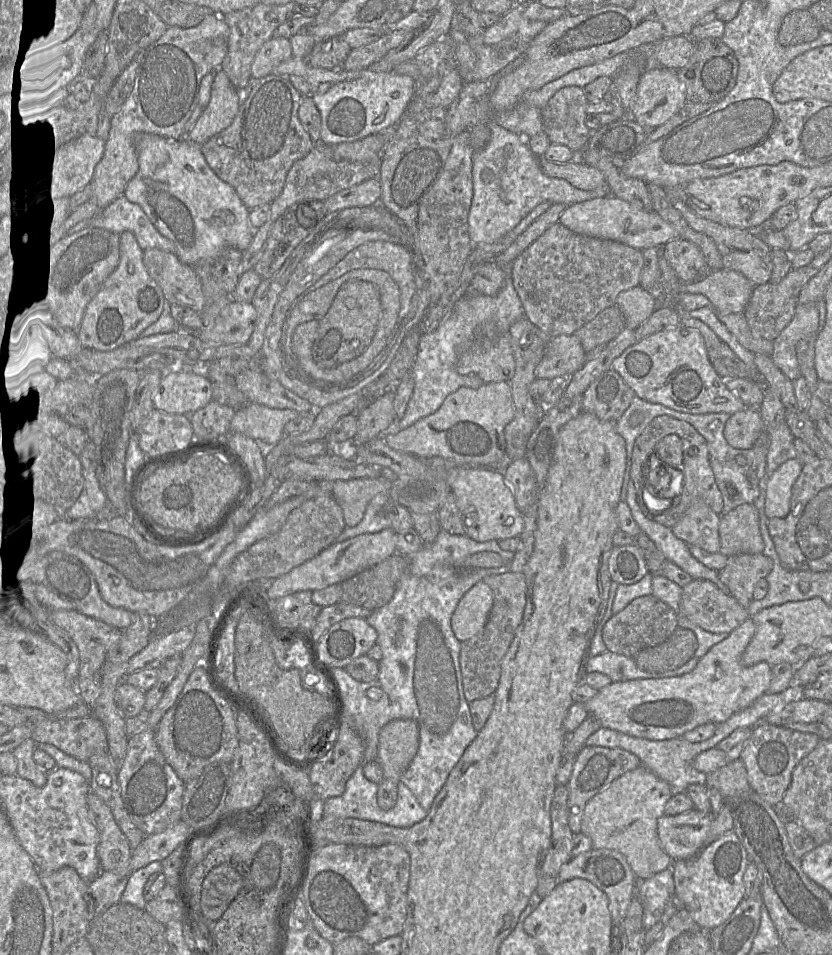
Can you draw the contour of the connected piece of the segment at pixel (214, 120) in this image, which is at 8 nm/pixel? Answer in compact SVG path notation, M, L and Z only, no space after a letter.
M216 70L209 104L204 108L194 128L185 137L202 145L231 125L239 110L239 96L225 72Z

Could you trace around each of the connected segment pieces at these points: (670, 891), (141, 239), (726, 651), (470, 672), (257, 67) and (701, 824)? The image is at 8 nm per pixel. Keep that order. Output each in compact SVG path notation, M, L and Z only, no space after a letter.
M672 867L649 879L637 880L636 895L642 905L643 926L648 930L661 919L667 902L675 896Z
M123 195L115 199L107 207L100 210L87 222L90 226L106 229L120 235L124 231L132 232L142 250L156 248L176 254L174 243L163 236L149 220L143 209L136 203L130 202Z
M749 616L724 640L712 646L691 672L661 679L611 682L583 704L601 727L648 740L678 738L705 723L718 725L725 722L767 693L770 685L770 664L759 662L745 667L740 661L755 630L756 626Z
M523 572L491 574L483 581L492 589L494 597L489 619L480 633L461 642L460 667L464 694L468 703L490 696L497 689L501 675L501 661L522 621L526 604L526 581Z
M271 38L256 54L251 66L251 80L272 74L274 67L292 57L291 42L287 38Z
M695 808L677 815L662 815L657 820L657 834L672 861L696 857L703 849L714 814Z

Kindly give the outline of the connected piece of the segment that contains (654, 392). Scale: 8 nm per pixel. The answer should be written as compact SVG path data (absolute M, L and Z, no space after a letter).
M681 324L638 340L613 360L611 369L615 370L641 399L662 404L680 412L690 414L728 413L733 415L747 407L737 395L727 388L725 380L714 369L702 335L696 329Z

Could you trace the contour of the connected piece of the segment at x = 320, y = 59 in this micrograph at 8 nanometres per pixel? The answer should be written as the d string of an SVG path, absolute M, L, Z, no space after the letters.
M341 36L317 41L307 62L314 68L335 70L341 67L351 50Z

